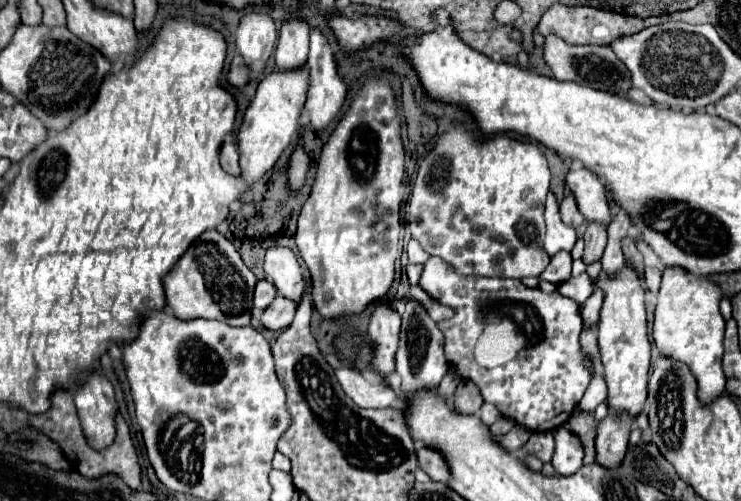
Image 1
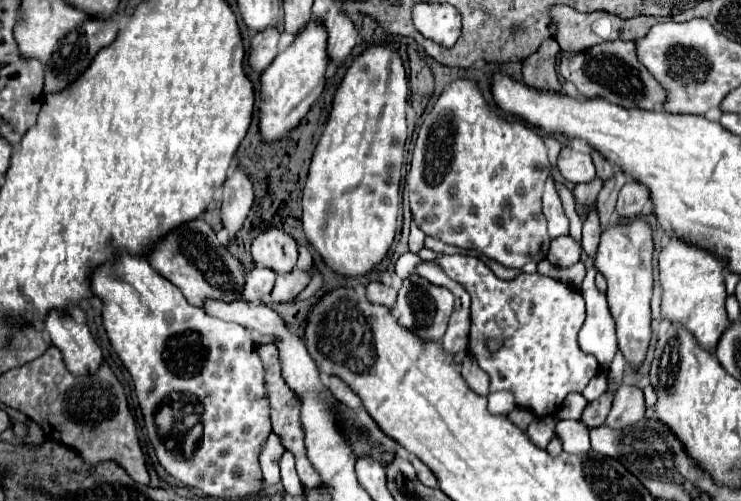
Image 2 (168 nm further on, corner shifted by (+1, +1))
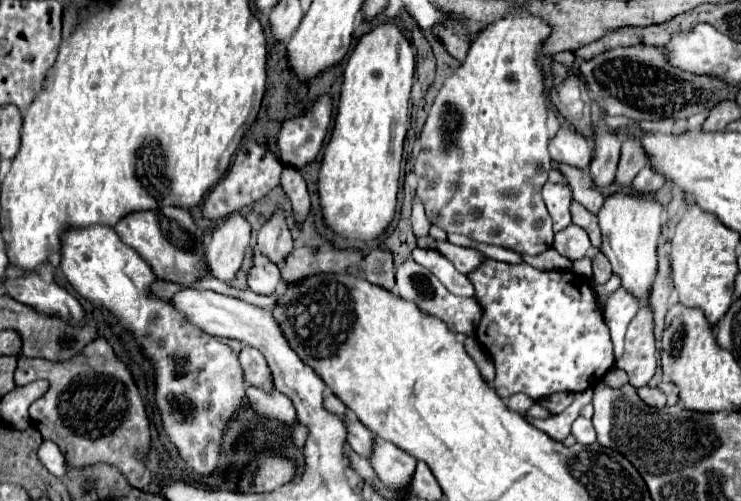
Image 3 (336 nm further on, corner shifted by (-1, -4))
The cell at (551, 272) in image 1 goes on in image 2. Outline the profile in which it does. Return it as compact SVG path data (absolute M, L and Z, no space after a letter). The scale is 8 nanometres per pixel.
M558 237L550 243L550 251L546 257L554 267L570 267L580 259L580 245L570 237Z

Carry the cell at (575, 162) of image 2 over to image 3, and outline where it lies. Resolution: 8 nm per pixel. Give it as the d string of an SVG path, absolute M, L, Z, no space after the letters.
M560 126L558 134L550 140L548 150L552 160L566 162L576 168L586 168L592 158L592 148L586 142L586 138L566 126Z

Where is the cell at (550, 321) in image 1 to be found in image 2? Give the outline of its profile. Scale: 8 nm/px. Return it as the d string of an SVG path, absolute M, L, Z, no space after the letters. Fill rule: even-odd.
M440 255L434 259L450 279L462 283L472 297L470 309L470 337L468 337L468 353L476 357L480 369L484 369L490 377L490 393L496 391L510 391L518 407L530 409L536 417L554 415L568 393L582 393L588 381L598 375L598 363L592 355L584 355L578 347L578 331L584 323L584 299L580 291L568 287L560 281L554 281L544 275L526 275L520 273L512 281L498 279L478 257L472 255ZM490 337L502 339L502 349L498 353L486 353L486 341Z

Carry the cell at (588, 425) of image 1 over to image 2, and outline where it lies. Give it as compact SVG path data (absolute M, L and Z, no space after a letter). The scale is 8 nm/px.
M604 393L602 397L598 397L596 401L592 401L592 403L586 405L580 421L586 423L586 427L590 427L590 429L602 425L604 419L606 419L606 415L608 415L608 411L610 411L610 405L612 405L612 395Z

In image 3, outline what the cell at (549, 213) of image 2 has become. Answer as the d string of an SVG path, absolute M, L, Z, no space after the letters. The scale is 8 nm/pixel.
M546 182L542 188L542 198L546 202L550 216L552 216L554 232L560 232L562 228L566 228L572 222L570 220L570 204L574 200L572 188L568 184Z

